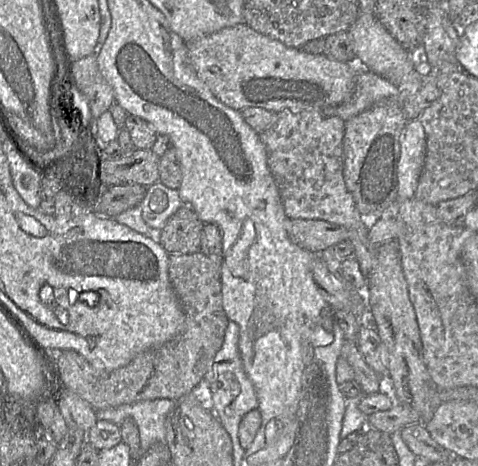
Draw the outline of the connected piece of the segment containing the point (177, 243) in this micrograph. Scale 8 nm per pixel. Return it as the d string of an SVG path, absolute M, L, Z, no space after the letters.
M183 205L167 220L164 227L156 232L155 238L169 254L201 252L200 239L203 224L189 206Z

